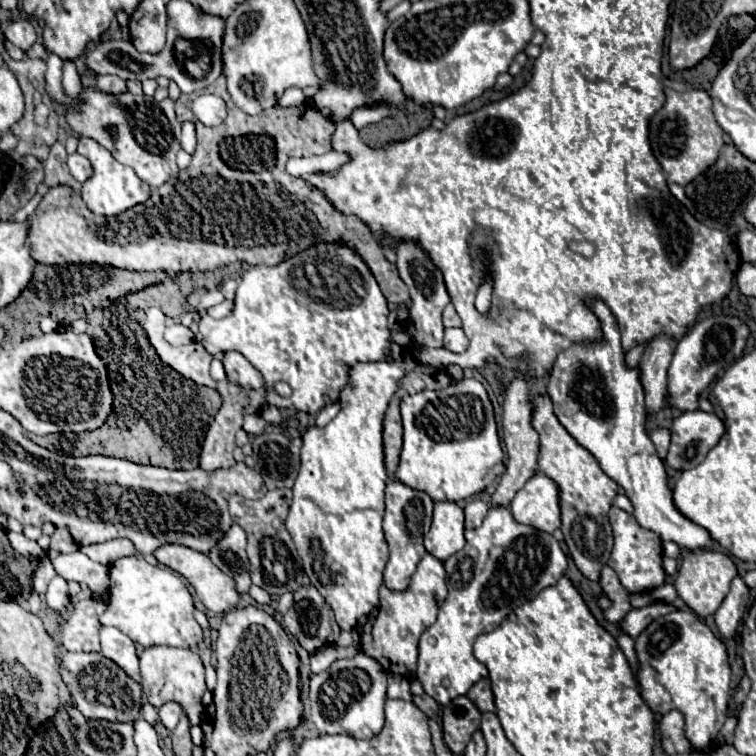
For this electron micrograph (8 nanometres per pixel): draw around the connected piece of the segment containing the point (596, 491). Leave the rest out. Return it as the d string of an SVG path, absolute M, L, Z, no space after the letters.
M536 397L532 425L540 435L540 459L538 465L544 475L560 485L560 507L562 507L562 533L568 551L584 577L598 581L598 569L608 563L612 553L612 527L608 511L618 495L618 485L600 469L596 457L584 449L556 419L550 397Z

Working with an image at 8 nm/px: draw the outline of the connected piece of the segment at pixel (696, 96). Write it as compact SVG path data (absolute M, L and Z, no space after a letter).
M666 87L664 93L664 107L650 119L650 147L660 167L668 175L668 183L678 183L686 187L694 177L698 177L718 159L718 151L724 143L724 131L714 121L712 101L706 91L692 89L686 93L678 93Z

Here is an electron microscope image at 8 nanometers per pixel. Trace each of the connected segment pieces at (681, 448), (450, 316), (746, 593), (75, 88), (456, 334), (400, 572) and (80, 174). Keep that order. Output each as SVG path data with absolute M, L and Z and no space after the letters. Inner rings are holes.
M684 411L672 423L672 443L666 453L666 465L676 471L696 467L724 433L722 421L714 413Z
M448 305L448 307L444 309L442 319L444 319L444 327L460 327L460 325L462 325L462 321L460 321L454 305Z
M734 577L732 579L732 587L730 593L726 595L724 603L720 605L720 609L716 611L714 619L716 619L716 627L724 637L734 637L738 623L742 621L746 607L748 607L748 597L750 597L750 589L746 587L746 583L742 581L742 577Z
M66 59L62 65L62 87L66 93L70 93L70 97L76 97L82 91L80 75L76 71L74 61L70 61L70 59Z
M444 329L444 349L452 353L464 353L468 349L468 337L462 329Z
M388 481L386 485L386 513L384 513L384 533L390 547L390 559L384 569L384 583L386 587L394 591L402 591L408 587L408 581L412 573L416 571L418 561L426 553L422 545L422 531L420 525L424 521L432 521L432 507L434 501L428 493L422 493L418 489L410 489L408 485L402 485L400 481Z
M74 153L74 155L68 155L68 169L70 169L70 175L76 179L76 181L86 181L90 175L92 175L92 165L86 157Z

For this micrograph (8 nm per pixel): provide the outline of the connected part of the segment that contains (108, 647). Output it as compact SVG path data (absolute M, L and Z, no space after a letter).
M102 627L100 629L100 641L102 641L102 655L112 659L130 679L142 681L140 667L138 667L138 655L136 647L130 637L126 637L116 627Z

